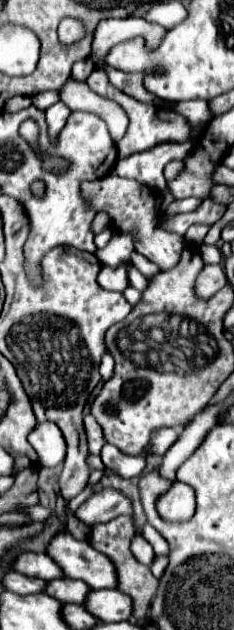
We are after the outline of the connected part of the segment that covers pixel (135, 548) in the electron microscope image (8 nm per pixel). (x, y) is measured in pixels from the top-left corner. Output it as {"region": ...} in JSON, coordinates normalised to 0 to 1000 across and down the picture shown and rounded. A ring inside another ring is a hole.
{"region":[[[577,851],[568,857],[560,857],[560,876],[568,876],[568,883],[603,892],[603,895],[645,895],[645,889],[654,889],[654,870],[645,870],[645,863],[611,854],[611,851]]]}

